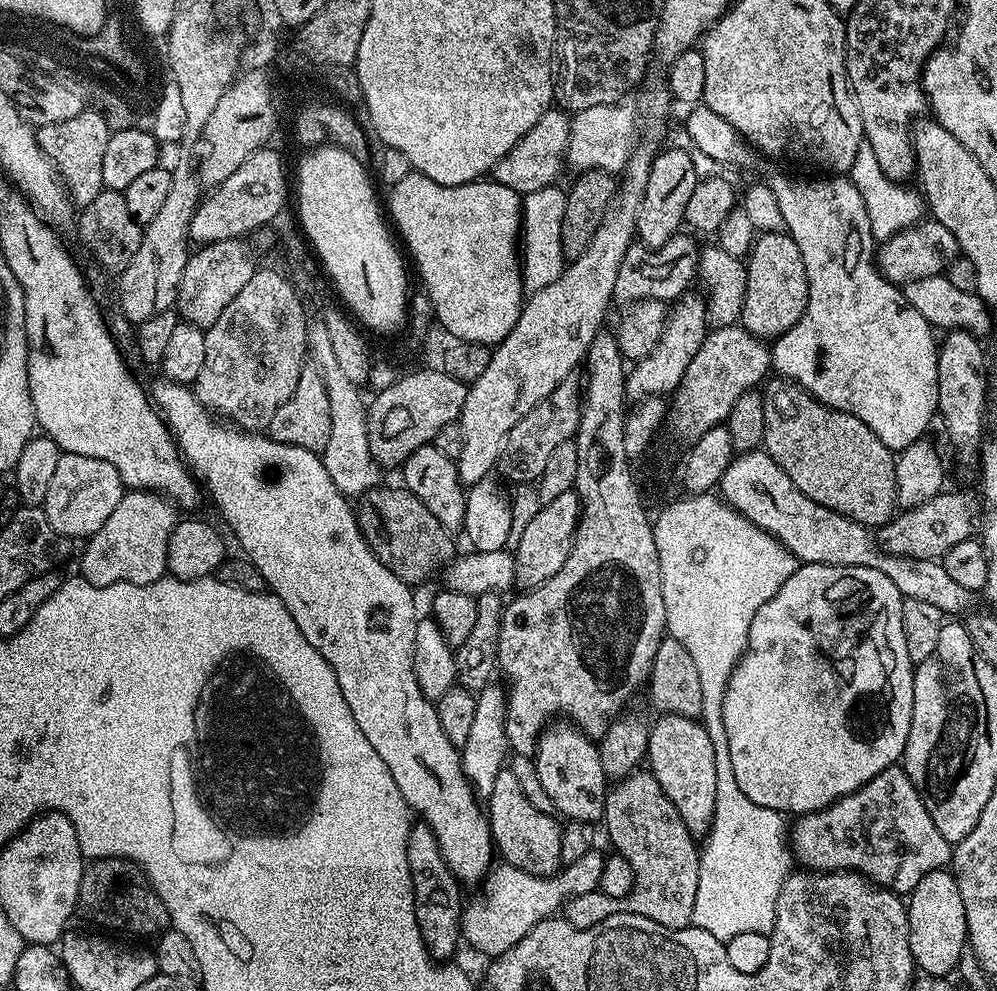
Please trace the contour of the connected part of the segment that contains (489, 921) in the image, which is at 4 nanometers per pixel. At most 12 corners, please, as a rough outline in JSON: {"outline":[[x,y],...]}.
{"outline":[[593,846],[555,876],[501,863],[463,905],[465,945],[501,956],[600,887]]}

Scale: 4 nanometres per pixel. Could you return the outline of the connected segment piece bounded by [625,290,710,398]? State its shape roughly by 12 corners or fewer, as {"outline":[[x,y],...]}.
{"outline":[[703,295],[671,305],[658,346],[627,373],[629,397],[675,392],[710,331]]}

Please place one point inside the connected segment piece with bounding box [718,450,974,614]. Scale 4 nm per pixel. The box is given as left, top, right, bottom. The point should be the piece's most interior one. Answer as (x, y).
(754, 484)

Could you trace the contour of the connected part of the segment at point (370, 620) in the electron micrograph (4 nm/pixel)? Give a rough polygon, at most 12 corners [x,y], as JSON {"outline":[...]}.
{"outline":[[151,399],[461,882],[492,831],[323,459]]}

